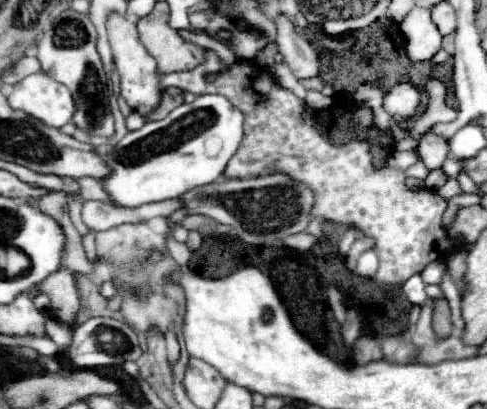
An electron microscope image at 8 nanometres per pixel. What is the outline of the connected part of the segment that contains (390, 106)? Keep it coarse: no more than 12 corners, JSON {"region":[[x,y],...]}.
{"region":[[397,83],[385,97],[389,115],[411,119],[419,107],[419,91]]}

